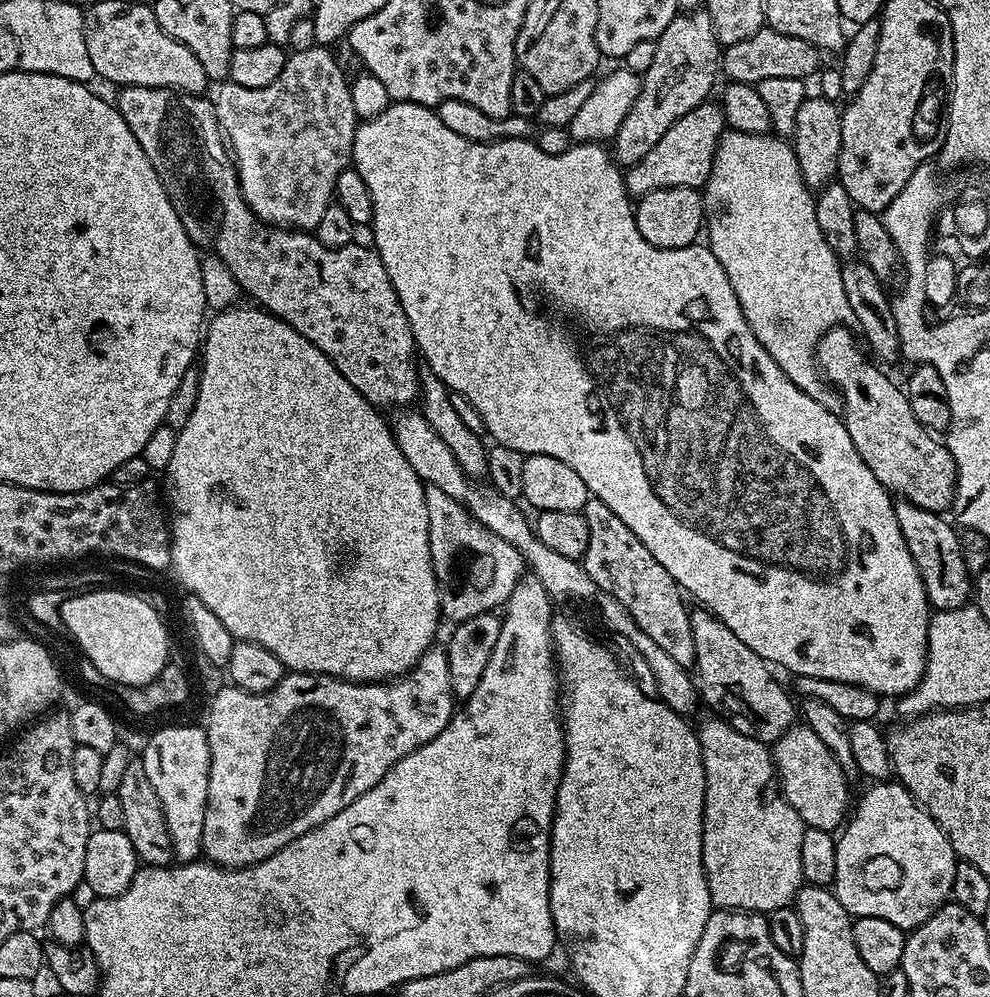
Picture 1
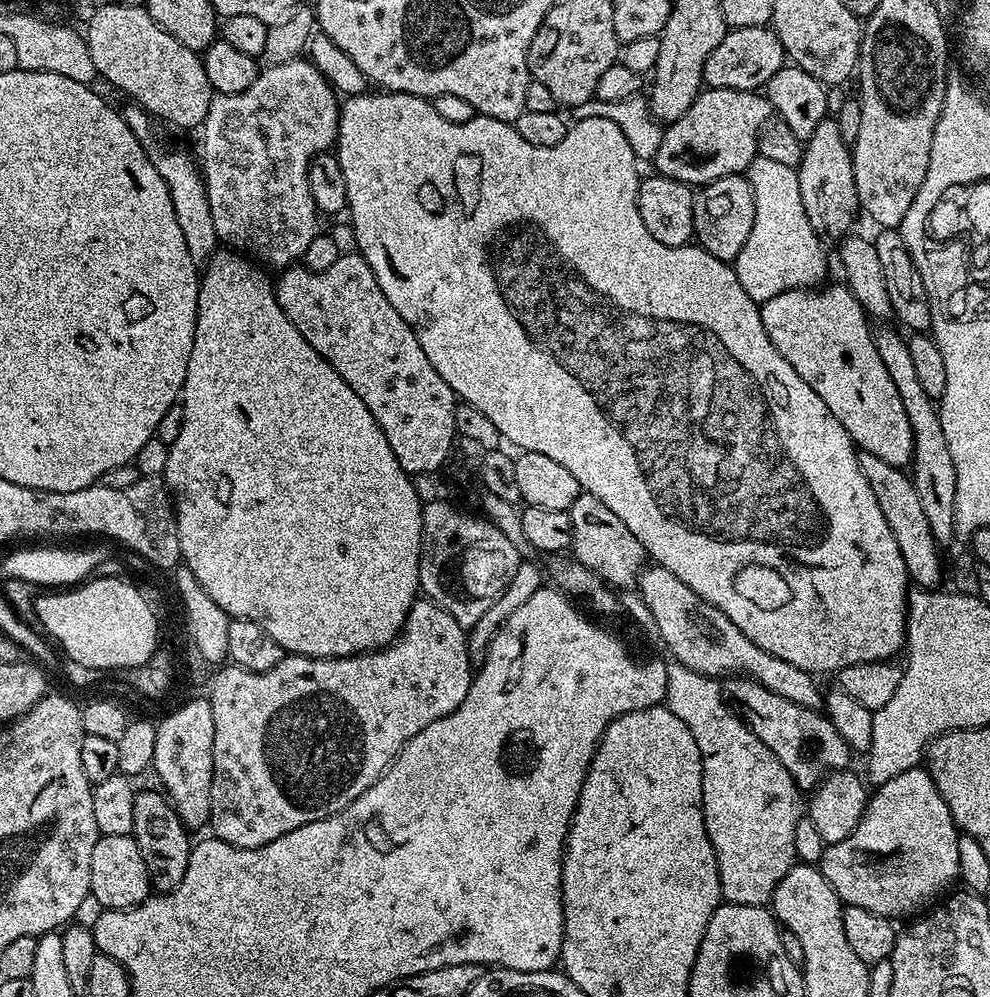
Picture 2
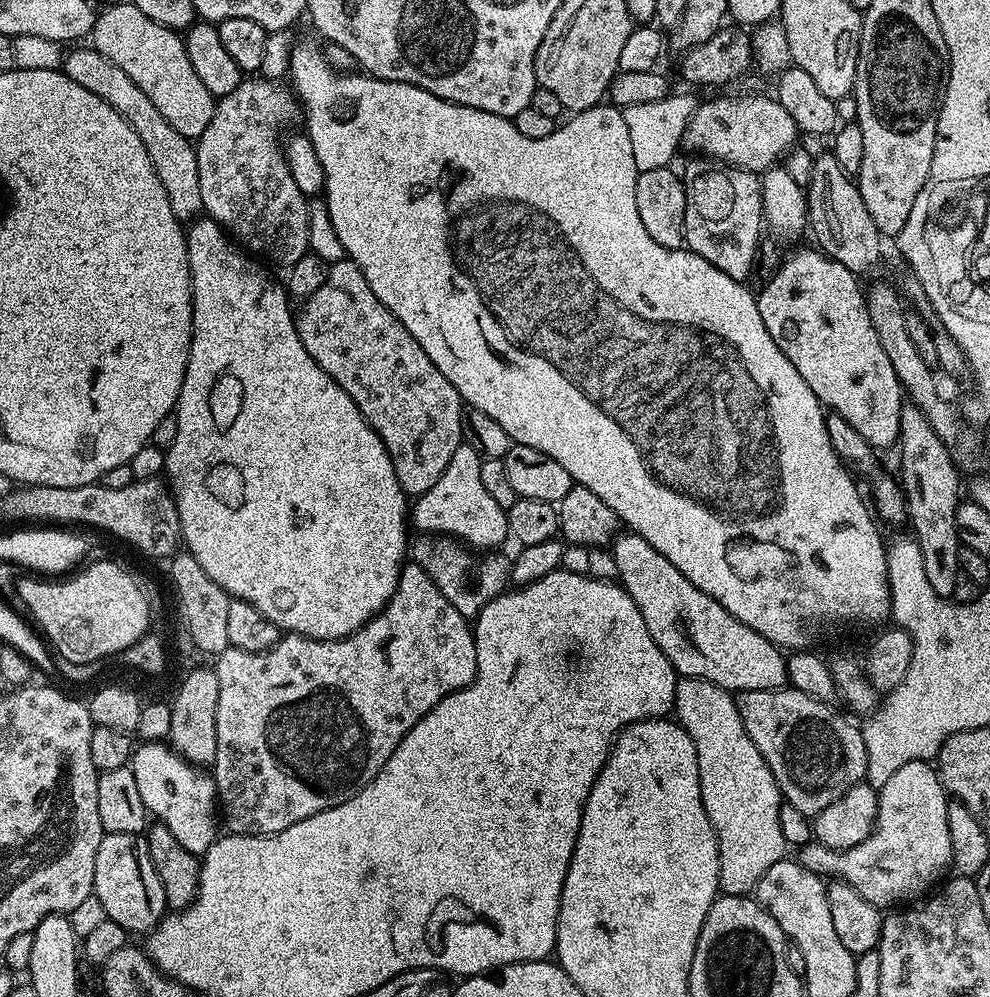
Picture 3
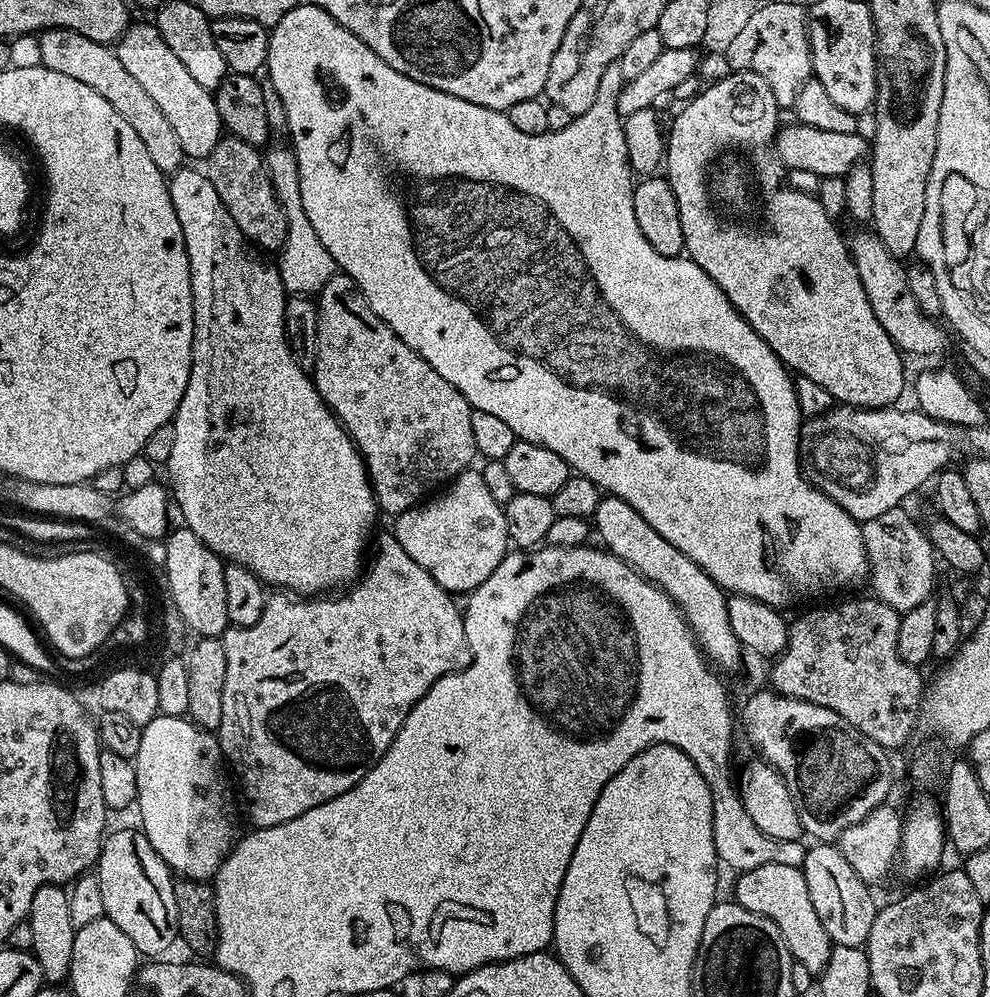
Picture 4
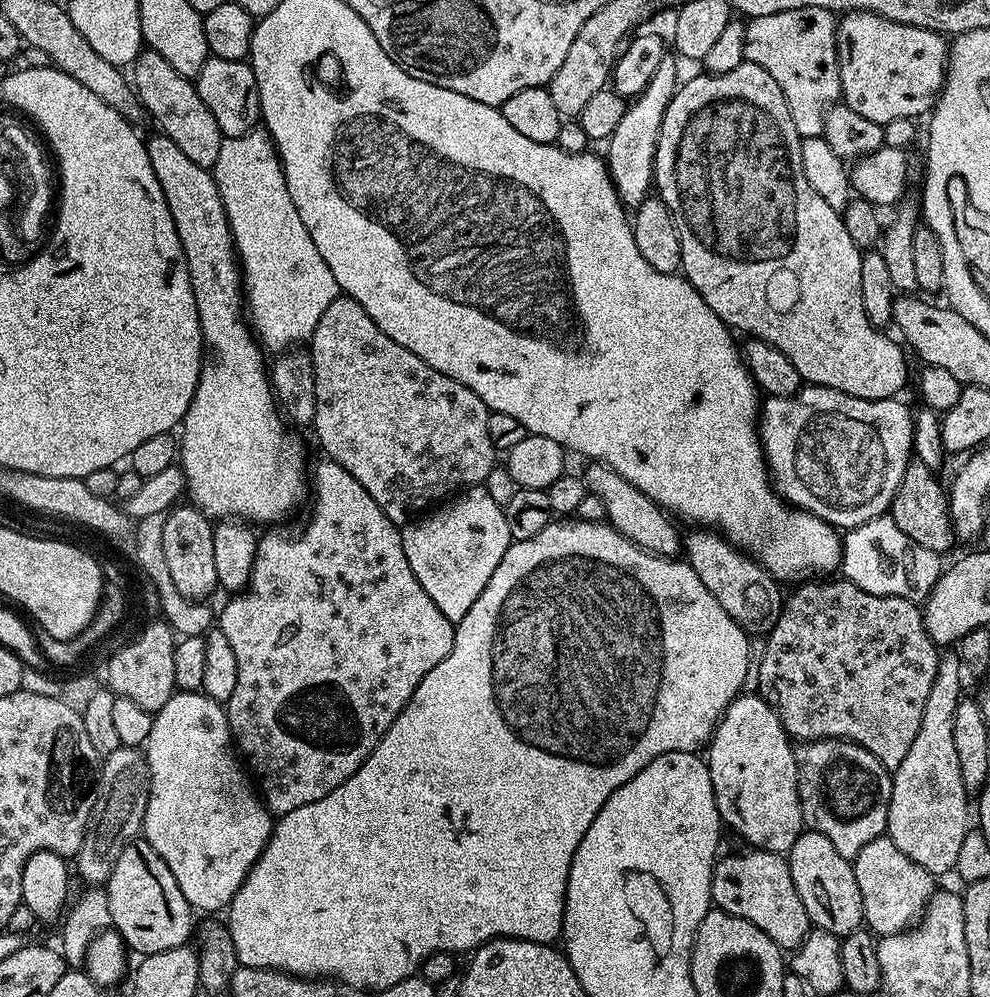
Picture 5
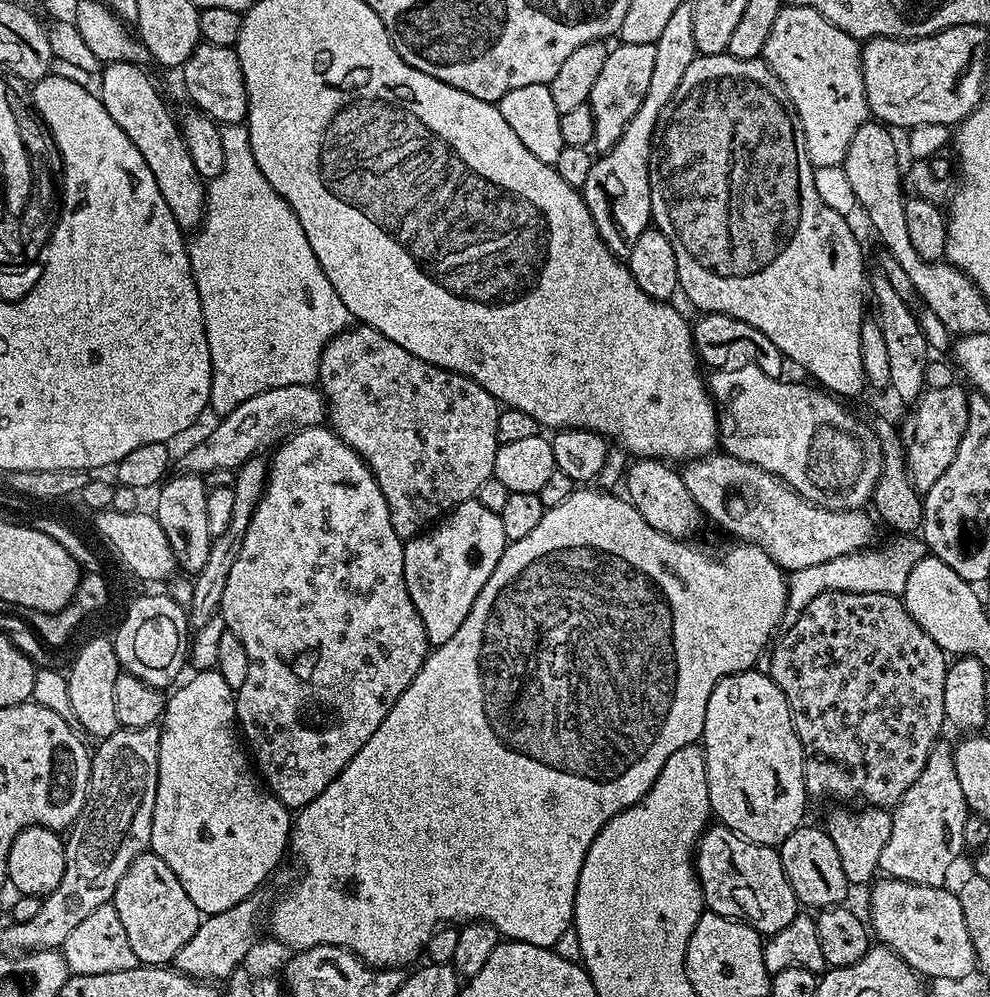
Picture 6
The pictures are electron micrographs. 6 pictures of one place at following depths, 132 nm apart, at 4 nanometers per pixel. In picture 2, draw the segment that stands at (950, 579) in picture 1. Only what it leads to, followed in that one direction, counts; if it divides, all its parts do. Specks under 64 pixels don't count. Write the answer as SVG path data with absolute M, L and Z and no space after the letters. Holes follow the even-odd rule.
M860 452L859 457L862 474L866 474L866 482L870 482L870 490L874 490L874 498L878 498L878 506L882 506L882 514L886 514L886 522L890 522L890 530L902 550L909 581L920 590L938 587L940 579L946 576L946 560L940 557L941 545L927 521L913 477L890 462L882 462L882 458L874 458L869 452Z

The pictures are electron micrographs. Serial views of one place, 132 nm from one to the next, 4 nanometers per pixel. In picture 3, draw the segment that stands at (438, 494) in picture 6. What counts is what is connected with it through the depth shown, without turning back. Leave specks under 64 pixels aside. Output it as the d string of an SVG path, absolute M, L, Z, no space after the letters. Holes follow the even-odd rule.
M345 258L337 264L331 265L326 282L323 282L322 286L313 292L312 296L305 299L302 306L304 306L304 309L298 312L296 329L300 331L300 337L310 354L310 358L314 358L314 362L318 362L318 366L322 366L322 370L326 370L326 374L330 374L330 378L334 378L334 382L338 382L338 386L342 386L342 390L346 390L346 394L350 394L350 398L354 398L358 410L364 415L368 425L375 430L378 438L382 438L382 442L394 462L394 474L405 494L415 498L422 495L426 490L430 490L430 486L434 486L434 482L438 482L438 478L442 478L442 470L446 470L446 465L450 463L450 457L454 454L454 450L458 450L458 446L464 439L462 414L465 405L461 401L458 390L454 390L454 386L446 378L446 374L442 374L442 370L438 370L438 366L434 366L434 362L430 362L426 350L422 350L422 346L418 346L418 342L414 342L410 330L406 330L406 326L402 326L391 310L377 298L374 290L370 290L370 282L366 282L362 270L353 260Z

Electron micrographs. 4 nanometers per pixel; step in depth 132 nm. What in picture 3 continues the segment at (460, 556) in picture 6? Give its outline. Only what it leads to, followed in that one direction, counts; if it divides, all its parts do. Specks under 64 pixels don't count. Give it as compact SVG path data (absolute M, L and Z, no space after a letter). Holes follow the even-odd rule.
M462 442L450 457L446 470L442 470L442 478L438 478L430 490L415 497L410 508L410 520L415 527L416 524L420 527L421 533L450 536L472 550L496 550L504 539L509 539L506 509L498 506L482 486L481 459L474 446Z

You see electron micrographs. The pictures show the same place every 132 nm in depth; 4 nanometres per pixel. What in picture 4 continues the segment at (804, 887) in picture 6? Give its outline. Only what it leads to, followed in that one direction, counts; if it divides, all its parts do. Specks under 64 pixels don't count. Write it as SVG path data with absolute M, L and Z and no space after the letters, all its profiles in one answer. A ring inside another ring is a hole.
M832 842L813 843L805 851L802 871L806 878L806 890L810 890L810 902L814 902L814 911L818 913L818 919L822 921L822 927L833 945L855 948L867 945L878 903L872 897L873 889L862 878L858 878L858 874L854 874L854 866L842 858L839 847Z

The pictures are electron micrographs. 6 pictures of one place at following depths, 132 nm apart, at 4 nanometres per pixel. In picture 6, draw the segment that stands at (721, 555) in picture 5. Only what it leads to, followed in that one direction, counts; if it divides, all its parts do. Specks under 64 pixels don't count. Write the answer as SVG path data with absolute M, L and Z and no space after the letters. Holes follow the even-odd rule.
M636 458L631 461L628 473L624 476L624 488L628 503L646 518L649 526L654 526L662 534L675 540L688 540L700 528L702 513L698 502L694 502L690 490L686 490L686 482L679 471L676 472L671 463L651 458Z

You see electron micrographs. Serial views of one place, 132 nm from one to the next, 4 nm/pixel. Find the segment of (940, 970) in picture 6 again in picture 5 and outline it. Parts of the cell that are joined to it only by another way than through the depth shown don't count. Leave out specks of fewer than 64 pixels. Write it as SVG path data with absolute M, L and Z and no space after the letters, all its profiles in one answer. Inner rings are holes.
M887 834L866 842L852 861L858 890L862 890L864 924L877 937L898 934L911 928L923 916L930 898L938 890L937 877L927 872L918 862L910 862Z

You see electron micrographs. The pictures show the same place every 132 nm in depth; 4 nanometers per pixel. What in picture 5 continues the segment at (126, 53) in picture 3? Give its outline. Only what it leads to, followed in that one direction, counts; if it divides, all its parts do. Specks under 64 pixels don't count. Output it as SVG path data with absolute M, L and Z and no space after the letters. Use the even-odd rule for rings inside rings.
M151 50L141 51L135 62L130 65L130 80L136 94L143 105L143 111L156 119L156 124L163 135L176 143L197 166L211 170L214 162L218 162L218 150L222 150L222 142L226 139L218 130L218 122L214 122L214 114L206 110L206 102L198 98L195 83L189 77L178 74L162 54Z

